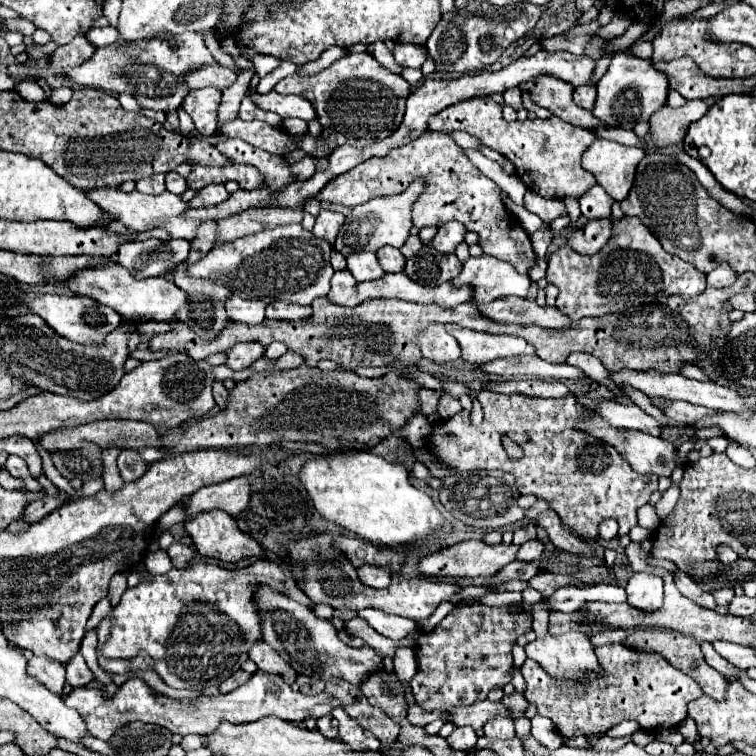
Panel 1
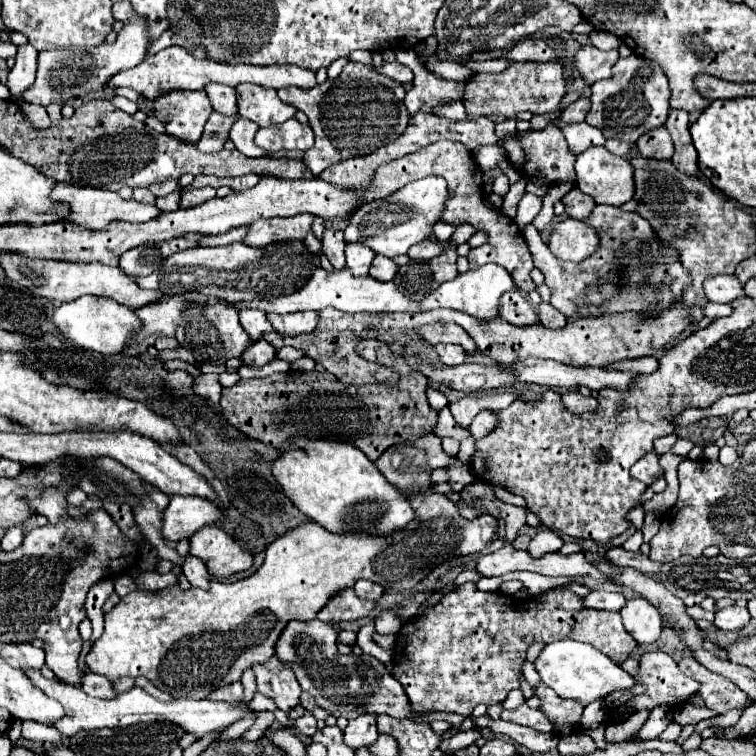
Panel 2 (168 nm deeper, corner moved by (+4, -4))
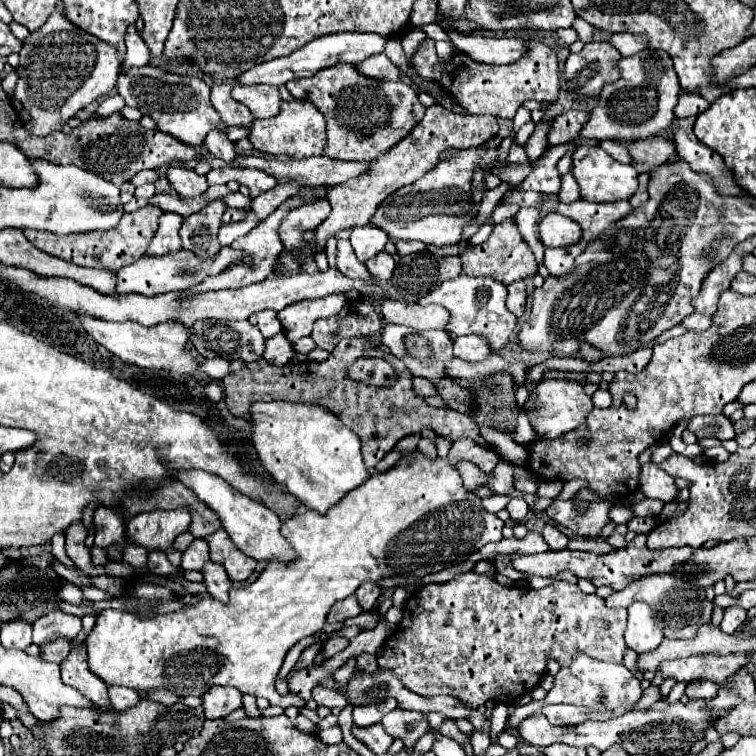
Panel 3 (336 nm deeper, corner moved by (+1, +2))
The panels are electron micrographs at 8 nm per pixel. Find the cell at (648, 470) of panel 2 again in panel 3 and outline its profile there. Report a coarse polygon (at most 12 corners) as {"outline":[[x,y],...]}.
{"outline":[[651,461],[641,467],[639,491],[673,503],[675,479]]}

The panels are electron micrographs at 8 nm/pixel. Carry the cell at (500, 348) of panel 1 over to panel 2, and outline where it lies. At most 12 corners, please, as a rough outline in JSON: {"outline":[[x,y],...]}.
{"outline":[[456,323],[418,327],[428,343],[454,343],[468,355],[476,343]]}

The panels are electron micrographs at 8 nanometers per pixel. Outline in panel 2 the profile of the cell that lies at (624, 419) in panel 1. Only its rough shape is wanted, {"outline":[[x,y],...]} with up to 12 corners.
{"outline":[[580,391],[562,395],[562,403],[572,413],[598,411],[596,397],[584,397]]}

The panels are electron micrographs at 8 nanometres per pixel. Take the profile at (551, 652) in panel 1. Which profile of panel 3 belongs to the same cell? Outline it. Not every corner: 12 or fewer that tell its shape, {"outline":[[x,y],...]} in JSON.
{"outline":[[577,653],[543,700],[515,709],[510,727],[543,704],[633,707],[641,681]]}

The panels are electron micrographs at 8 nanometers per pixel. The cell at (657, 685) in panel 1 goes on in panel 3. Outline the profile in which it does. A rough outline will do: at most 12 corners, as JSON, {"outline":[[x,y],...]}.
{"outline":[[747,653],[693,655],[665,661],[677,681],[723,683],[749,663]]}

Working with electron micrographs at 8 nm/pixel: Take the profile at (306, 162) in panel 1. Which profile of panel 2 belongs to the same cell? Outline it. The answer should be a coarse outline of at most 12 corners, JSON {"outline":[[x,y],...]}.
{"outline":[[352,61],[312,89],[278,89],[308,115],[314,177],[398,139],[404,87]]}

